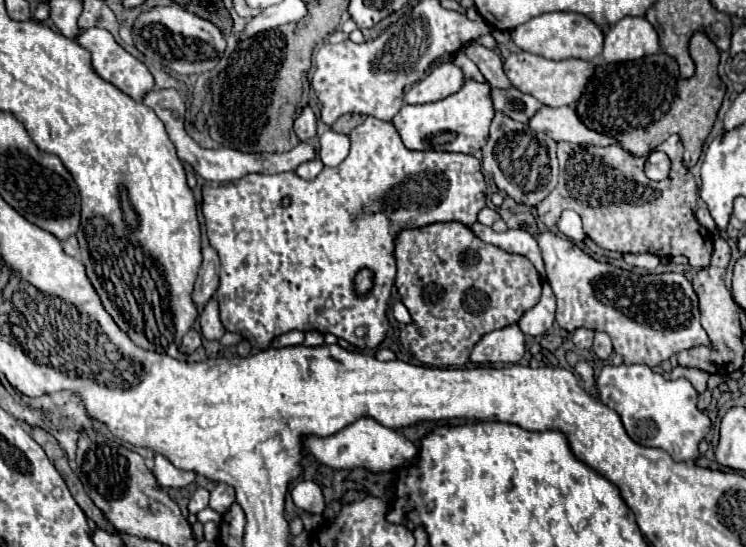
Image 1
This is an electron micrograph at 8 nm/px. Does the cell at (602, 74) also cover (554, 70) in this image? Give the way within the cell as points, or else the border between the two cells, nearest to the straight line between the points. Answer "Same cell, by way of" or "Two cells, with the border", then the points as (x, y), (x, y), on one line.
Two cells, with the border (573, 105), (574, 102), (578, 100), (578, 98), (582, 95), (582, 90), (586, 87), (586, 82), (590, 79), (591, 69), (594, 68), (594, 62)

